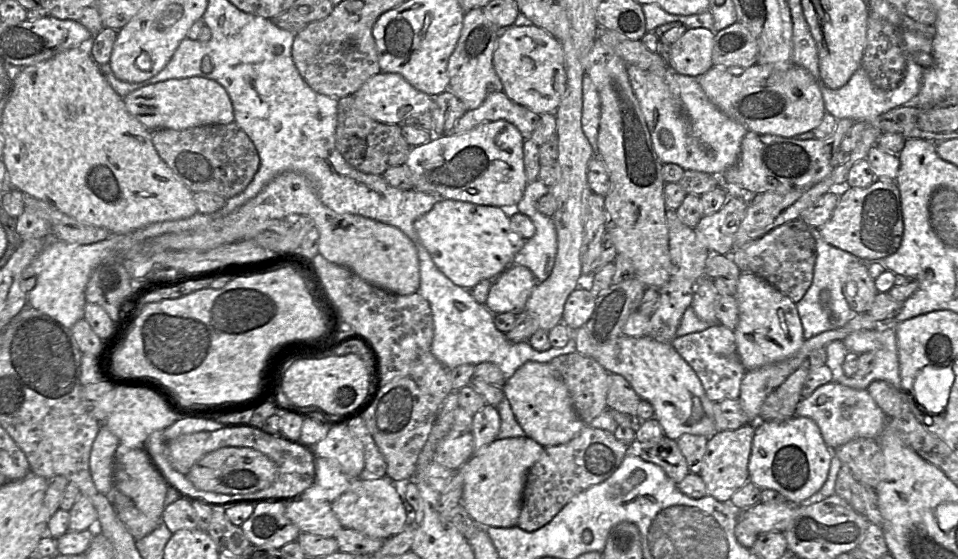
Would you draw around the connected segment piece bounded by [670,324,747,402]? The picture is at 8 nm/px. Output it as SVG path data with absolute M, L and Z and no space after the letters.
M713 324L701 332L677 336L670 344L693 368L711 401L719 402L739 398L741 381L747 370L739 357L734 331L720 324Z

